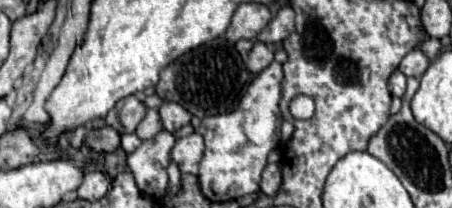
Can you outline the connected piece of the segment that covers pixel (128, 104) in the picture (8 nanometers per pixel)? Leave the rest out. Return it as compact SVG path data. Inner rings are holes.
M128 96L128 98L122 98L106 114L104 120L118 134L126 134L126 132L134 132L136 130L136 126L144 118L144 114L146 114L146 106L142 104L142 100L138 96Z

